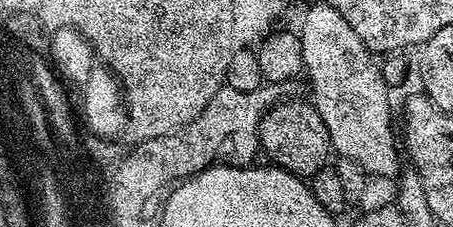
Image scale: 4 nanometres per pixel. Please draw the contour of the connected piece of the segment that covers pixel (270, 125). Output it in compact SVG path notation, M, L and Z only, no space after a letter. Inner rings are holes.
M284 100L272 106L261 118L259 124L259 136L257 141L263 154L266 154L268 161L274 166L280 166L281 169L297 175L302 180L312 179L315 172L319 172L330 161L331 145L327 126L323 122L323 118L316 110L312 101L291 102L292 100Z

